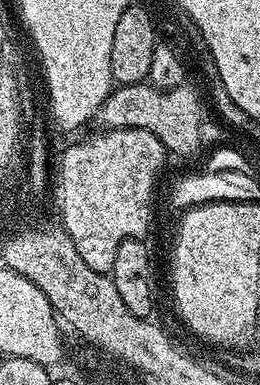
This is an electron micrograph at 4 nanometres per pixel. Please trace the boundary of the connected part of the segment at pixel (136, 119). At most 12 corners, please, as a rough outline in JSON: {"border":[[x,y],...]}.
{"border":[[189,84],[118,85],[98,109],[107,129],[152,131],[167,154],[202,145]]}

